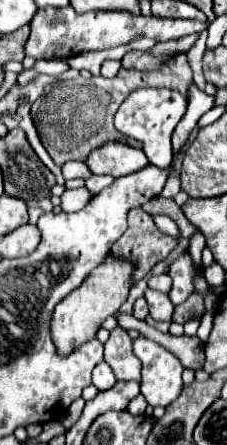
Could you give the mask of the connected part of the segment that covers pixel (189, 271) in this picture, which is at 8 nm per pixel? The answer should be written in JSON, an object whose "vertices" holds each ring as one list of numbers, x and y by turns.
{"vertices":[[189,254,179,256,169,268,169,276,173,278,173,288,169,292,169,298,177,306,185,302,193,292,193,278,197,276,197,270,191,262,191,256]]}

